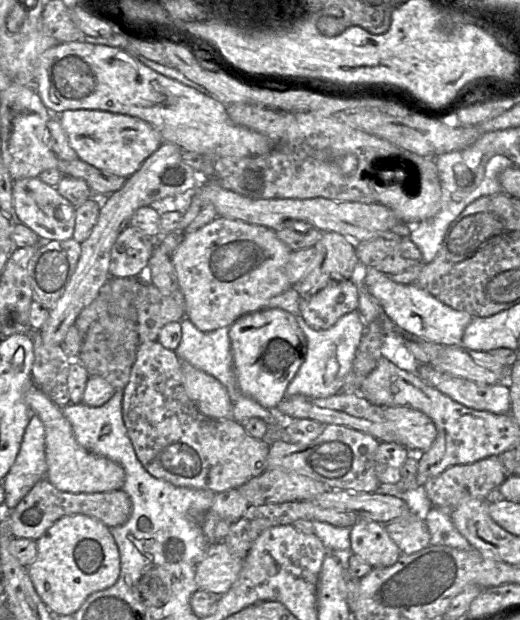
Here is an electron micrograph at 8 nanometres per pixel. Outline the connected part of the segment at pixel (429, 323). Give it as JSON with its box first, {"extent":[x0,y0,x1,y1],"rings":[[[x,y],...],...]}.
{"extent":[363,267,473,346],"rings":[[[373,267],[364,269],[363,285],[379,302],[382,313],[396,326],[432,343],[443,346],[460,345],[465,328],[473,319],[469,313],[445,305],[429,292],[414,285],[396,283],[388,275]]]}

